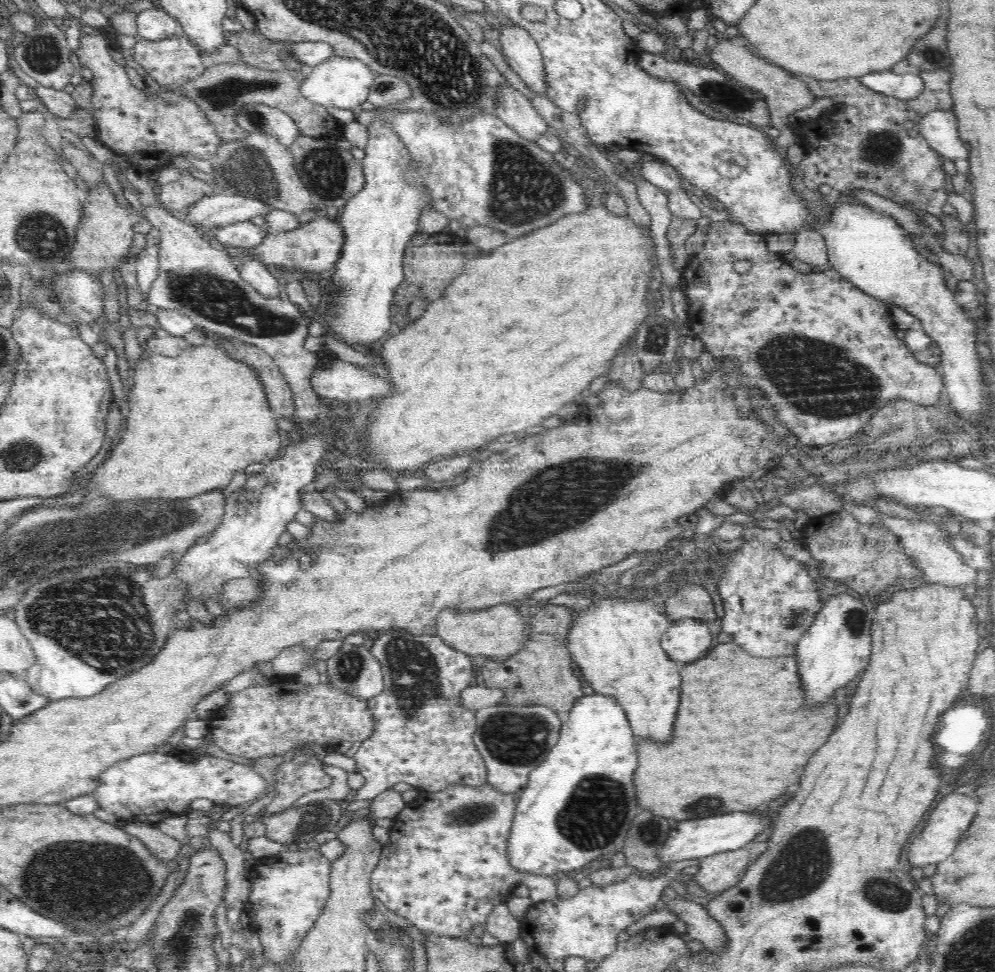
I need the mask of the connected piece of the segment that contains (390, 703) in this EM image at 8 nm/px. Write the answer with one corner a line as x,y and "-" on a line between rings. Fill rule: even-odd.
398,628
381,631
378,638
374,640
370,651
382,667
384,690
378,696
367,700
368,707
375,722
373,733
366,740
357,744
351,752
352,757
357,762
356,771
365,778
365,783
357,789
354,800
373,800
379,793
383,793
386,789
392,789
392,786
398,784
398,782
406,782
411,784
414,788
424,788
424,790
432,792
440,792
450,785
483,787
488,784
487,768
484,759
473,743
472,737
477,727
475,719
476,711
464,707
464,705
462,705
462,697
460,697
461,692
467,689
468,686
470,686
470,682
472,682
472,664
470,663
470,656
458,650
454,650
438,635
417,635
410,632
408,629

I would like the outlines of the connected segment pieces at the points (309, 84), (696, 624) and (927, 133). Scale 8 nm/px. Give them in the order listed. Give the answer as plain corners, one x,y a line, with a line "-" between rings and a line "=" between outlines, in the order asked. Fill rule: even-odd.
334,55
332,58
308,69
300,85
300,92
317,105
324,108
332,105
341,109
351,109
361,105
367,100
375,84
375,73
363,62
354,57
341,57
=
686,618
671,622
661,638
661,647
668,658
684,664
707,654
715,645
712,638
707,622
=
933,110
913,126
919,136
941,157
955,161
969,158
969,148
959,137
957,116
953,111

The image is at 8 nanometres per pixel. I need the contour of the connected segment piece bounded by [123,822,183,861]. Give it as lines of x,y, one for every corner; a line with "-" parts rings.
134,822
134,824
126,823
123,829
127,834
136,836
141,842
144,842
148,851
154,857
158,857
158,859
163,861
173,860
178,857
183,848
180,840
170,838
170,836
166,836
164,832
161,832
158,824
151,826
140,822

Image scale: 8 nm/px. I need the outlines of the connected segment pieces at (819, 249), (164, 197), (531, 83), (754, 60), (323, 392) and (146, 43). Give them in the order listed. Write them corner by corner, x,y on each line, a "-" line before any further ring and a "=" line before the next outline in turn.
800,229
796,235
793,249
781,254
780,259
786,263
801,260
813,266
814,270
826,269
828,255
824,238
818,234
816,229
=
192,174
171,183
165,183
159,189
159,198
168,209
182,211
203,196
213,194
212,183
207,183
=
492,20
494,26
499,28
500,50
502,51
506,64
520,76
530,91
542,95
542,97
546,97
544,63
540,49
538,45
536,45
536,41
524,27
518,25
507,26
504,24
499,27
499,24
496,24
496,22
499,22
499,20
=
715,36
710,41
707,53
714,64
720,66
728,75
763,94
771,114
770,126
780,131
779,137
774,142
776,149
783,150
795,144
795,131
788,125
788,116
797,110
808,108
815,101
804,82
790,75
786,69
781,69
758,57
758,55
752,53
752,49
748,49
745,44
737,40
730,41
721,36
=
339,359
316,367
311,374
310,386
319,397
345,403
380,400
393,392
388,377
376,376
369,367
355,366
=
181,32
157,41
137,38
128,57
130,63
140,70
151,86
163,88
181,88
185,82
204,74
207,67
199,49

